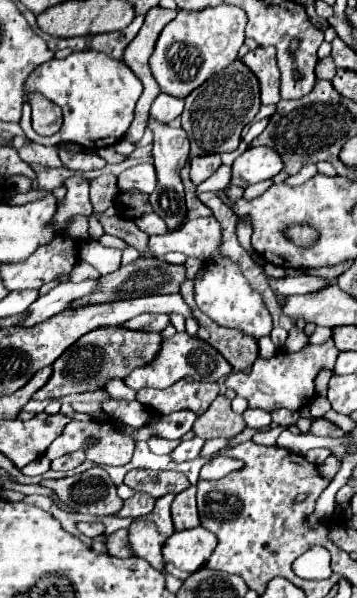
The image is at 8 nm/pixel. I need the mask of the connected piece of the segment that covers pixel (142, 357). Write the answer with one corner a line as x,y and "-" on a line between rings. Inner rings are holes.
102,327
96,331
90,331
88,335
80,337
64,355
56,359
54,373
50,381
36,391
36,397
32,399
60,399
70,393
82,393
82,391
94,391
106,385
112,377
126,377
132,369
150,363
158,349
160,349
162,337
160,333
146,333
146,331
128,331
124,327

